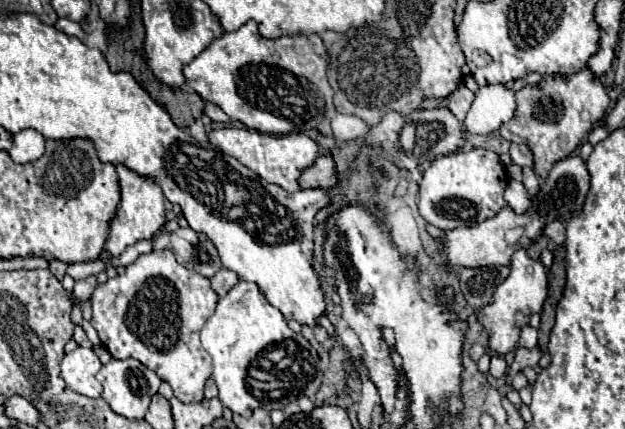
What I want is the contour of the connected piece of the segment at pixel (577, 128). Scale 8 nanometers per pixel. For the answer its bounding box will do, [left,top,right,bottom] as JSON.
[499,69,609,179]

